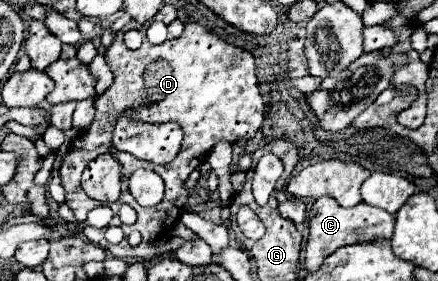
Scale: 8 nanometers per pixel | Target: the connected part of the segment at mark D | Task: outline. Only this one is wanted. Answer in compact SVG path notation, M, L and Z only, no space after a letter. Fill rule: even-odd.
M188 23L182 37L168 39L160 45L152 45L148 39L144 39L142 47L136 51L128 49L124 41L120 41L120 35L116 35L112 47L106 51L106 61L114 73L114 83L110 89L96 97L96 117L92 125L86 133L74 139L72 151L68 151L68 157L60 167L62 185L66 189L66 203L70 209L88 211L84 207L90 203L84 203L80 175L92 159L108 151L112 151L112 155L122 161L122 193L130 193L130 175L136 169L146 167L162 175L166 183L166 199L182 199L180 205L184 205L188 199L184 183L188 175L208 157L210 149L222 139L230 143L236 143L242 137L250 139L262 125L264 99L260 95L254 55L232 43L226 43L200 23ZM124 109L140 109L140 119L146 119L150 123L176 121L184 131L184 141L178 157L164 167L152 167L150 163L140 163L140 159L132 157L130 153L116 151L112 145L112 129Z

